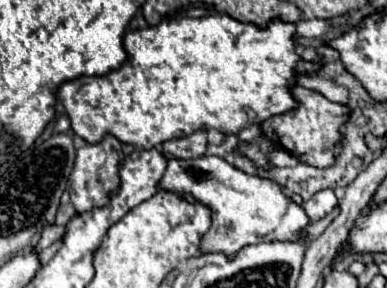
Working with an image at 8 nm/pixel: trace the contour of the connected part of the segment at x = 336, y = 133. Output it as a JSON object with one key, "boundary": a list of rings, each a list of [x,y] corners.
{"boundary":[[[296,85],[292,89],[294,99],[300,103],[296,109],[270,117],[260,127],[262,131],[272,139],[278,141],[286,151],[300,157],[304,163],[314,167],[330,167],[336,161],[336,147],[342,143],[342,131],[340,127],[348,121],[350,109],[346,105],[338,105],[328,101],[324,95],[310,91],[306,87]]]}

